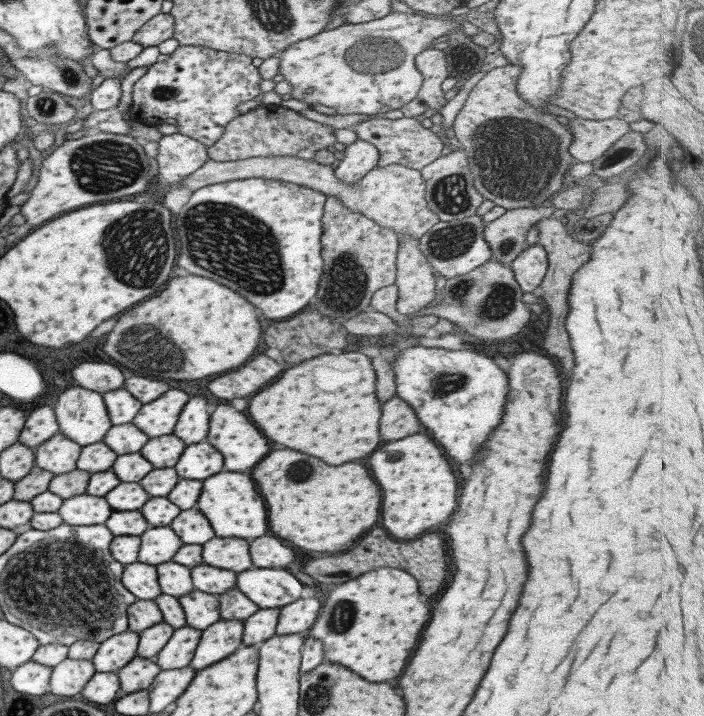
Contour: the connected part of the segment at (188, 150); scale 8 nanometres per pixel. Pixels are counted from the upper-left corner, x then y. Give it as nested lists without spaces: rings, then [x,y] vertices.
[[[185,134],[162,135],[162,138],[158,141],[158,146],[156,163],[159,165],[158,176],[161,180],[161,188],[164,188],[164,190],[176,188],[176,185],[180,184],[195,170],[198,170],[209,159],[208,146]]]

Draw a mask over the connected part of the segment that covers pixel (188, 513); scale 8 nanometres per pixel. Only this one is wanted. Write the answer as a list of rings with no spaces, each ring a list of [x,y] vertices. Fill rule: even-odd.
[[[196,507],[181,510],[169,527],[180,537],[183,544],[204,544],[215,537],[214,529]]]

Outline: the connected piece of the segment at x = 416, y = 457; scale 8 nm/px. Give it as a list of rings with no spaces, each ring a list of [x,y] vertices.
[[[414,434],[388,442],[368,458],[372,476],[382,488],[382,526],[396,538],[416,538],[450,518],[456,508],[458,480],[442,450],[426,436]]]

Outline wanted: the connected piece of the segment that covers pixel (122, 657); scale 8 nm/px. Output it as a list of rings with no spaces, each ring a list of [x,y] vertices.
[[[132,631],[122,632],[100,643],[91,660],[96,672],[117,673],[137,656],[139,634]]]

